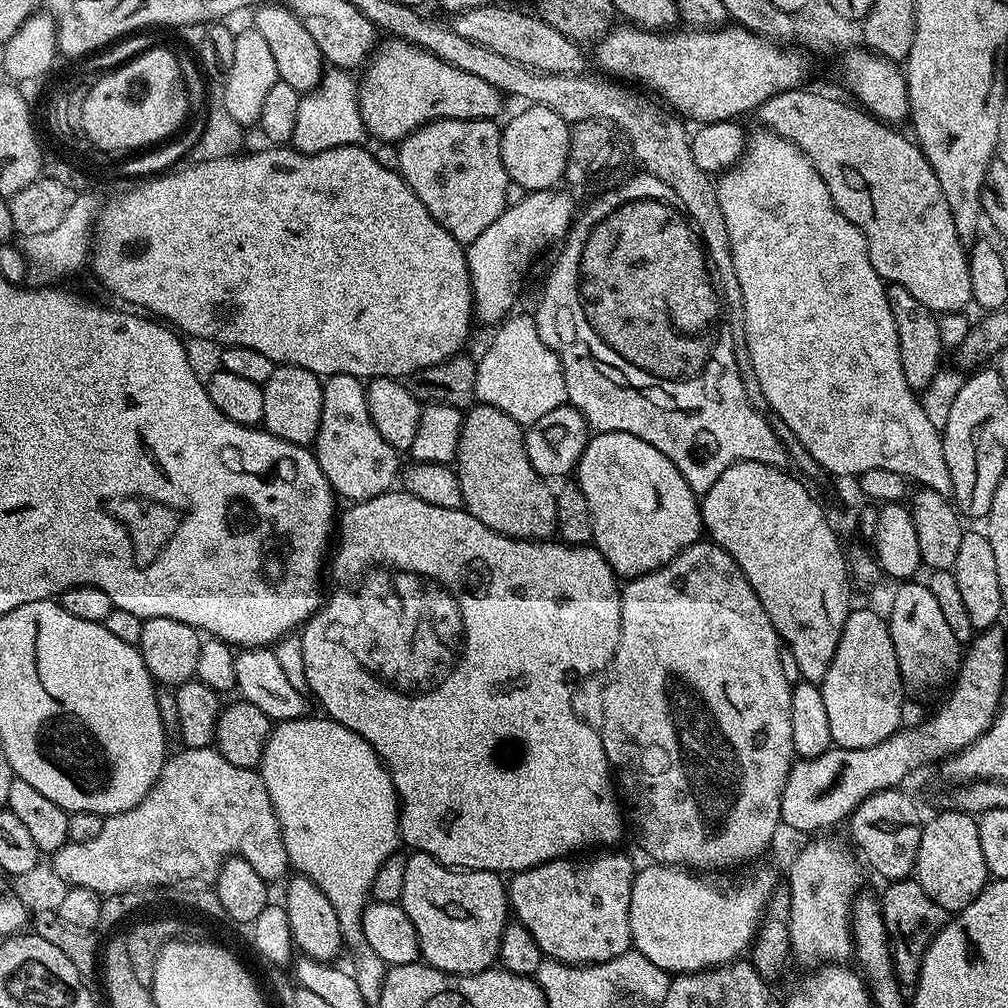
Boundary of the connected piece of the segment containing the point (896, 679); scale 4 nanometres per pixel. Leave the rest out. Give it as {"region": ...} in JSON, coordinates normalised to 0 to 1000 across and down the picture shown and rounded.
{"region":[[[860,601],[842,606],[831,645],[827,645],[823,665],[819,665],[819,673],[813,676],[813,683],[828,741],[855,744],[871,740],[871,736],[894,725],[899,684],[878,612]]]}

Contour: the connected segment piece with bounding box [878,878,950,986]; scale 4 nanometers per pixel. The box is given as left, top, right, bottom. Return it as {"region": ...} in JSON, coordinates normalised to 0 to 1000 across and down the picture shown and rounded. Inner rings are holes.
{"region":[[[907,871],[886,873],[878,876],[876,880],[877,886],[872,886],[871,892],[873,906],[879,915],[881,934],[885,937],[885,964],[894,978],[908,978],[913,969],[915,950],[925,932],[940,917],[942,907],[935,899],[931,899],[931,895],[927,895],[927,891],[923,891],[923,887],[919,887],[919,883],[915,883],[915,879]]]}

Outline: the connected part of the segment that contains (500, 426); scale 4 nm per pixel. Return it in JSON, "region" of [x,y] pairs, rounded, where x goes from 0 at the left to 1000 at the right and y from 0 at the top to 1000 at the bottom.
{"region":[[[473,400],[471,403],[460,409],[460,418],[458,419],[458,429],[454,435],[454,444],[452,446],[452,454],[450,463],[452,465],[452,473],[454,474],[454,482],[458,482],[459,505],[470,514],[474,514],[474,518],[478,518],[478,522],[482,522],[486,526],[490,526],[499,532],[508,532],[511,536],[542,536],[553,531],[553,514],[552,514],[552,491],[550,484],[547,484],[545,477],[534,470],[534,466],[530,466],[530,462],[526,462],[526,454],[522,450],[522,442],[520,441],[521,426],[513,417],[506,415],[506,411],[498,411],[498,407],[494,407],[485,401]]]}

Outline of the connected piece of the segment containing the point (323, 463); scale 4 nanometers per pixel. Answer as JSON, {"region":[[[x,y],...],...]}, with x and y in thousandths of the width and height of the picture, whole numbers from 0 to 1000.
{"region":[[[331,371],[320,378],[320,383],[319,415],[312,438],[313,457],[319,470],[323,470],[330,489],[334,493],[342,492],[345,498],[378,492],[392,481],[389,480],[392,476],[394,479],[399,459],[393,444],[375,431],[367,415],[361,394],[362,382],[347,371]]]}

